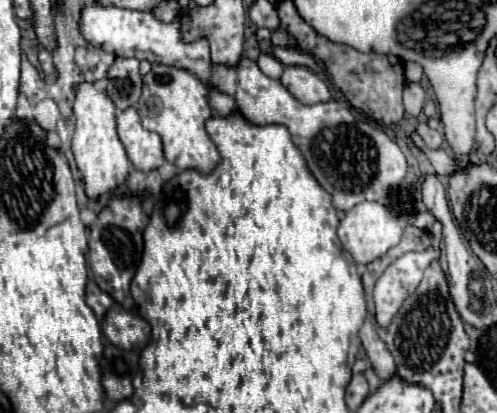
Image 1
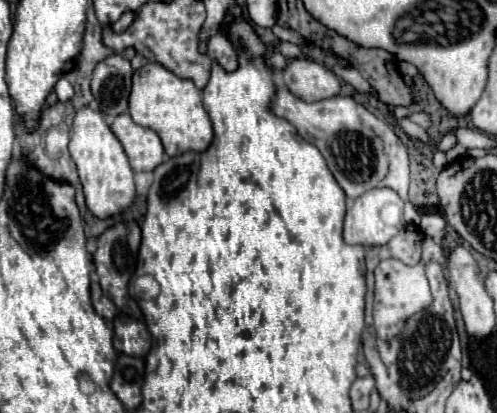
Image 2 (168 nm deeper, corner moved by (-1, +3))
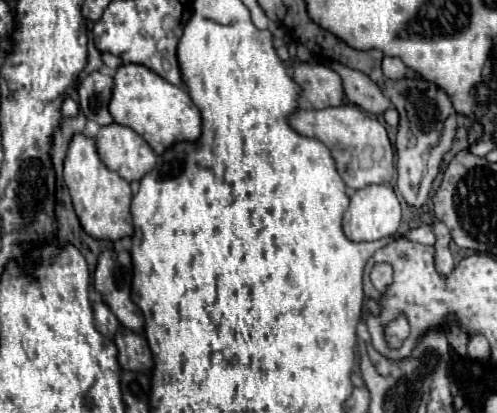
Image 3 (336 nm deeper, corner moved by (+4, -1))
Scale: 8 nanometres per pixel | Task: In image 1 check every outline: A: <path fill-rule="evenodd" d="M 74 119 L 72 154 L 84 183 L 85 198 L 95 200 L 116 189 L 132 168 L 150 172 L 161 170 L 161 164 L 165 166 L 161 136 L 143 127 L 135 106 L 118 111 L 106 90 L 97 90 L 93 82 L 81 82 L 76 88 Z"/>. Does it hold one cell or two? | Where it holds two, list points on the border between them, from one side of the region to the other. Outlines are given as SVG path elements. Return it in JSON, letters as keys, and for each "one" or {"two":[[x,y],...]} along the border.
{"A":{"two":[[118,111],[115,115],[116,132],[133,167]]}}

